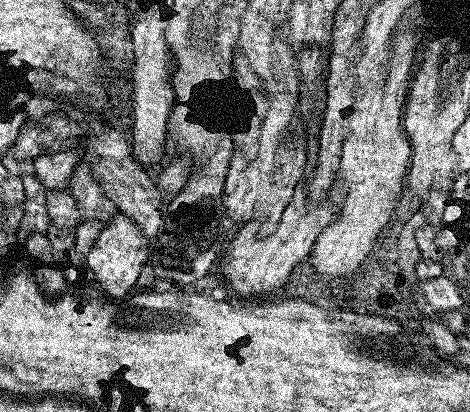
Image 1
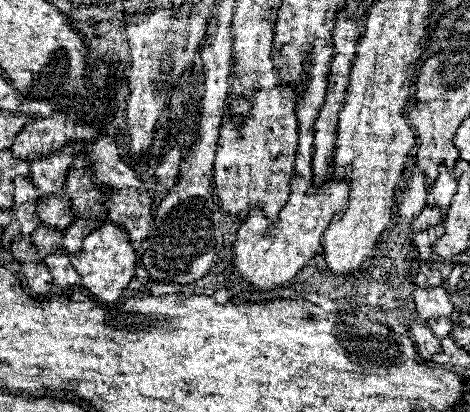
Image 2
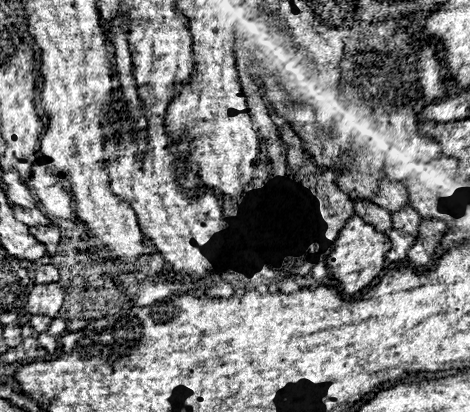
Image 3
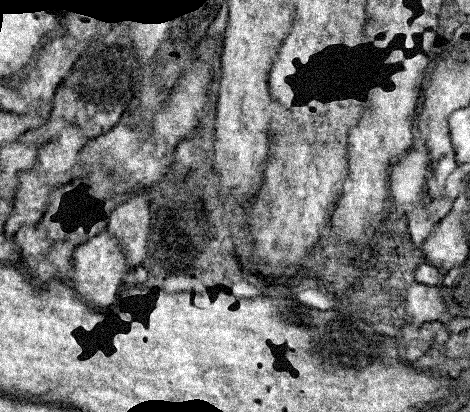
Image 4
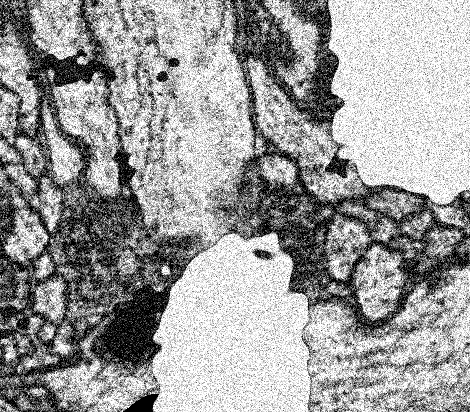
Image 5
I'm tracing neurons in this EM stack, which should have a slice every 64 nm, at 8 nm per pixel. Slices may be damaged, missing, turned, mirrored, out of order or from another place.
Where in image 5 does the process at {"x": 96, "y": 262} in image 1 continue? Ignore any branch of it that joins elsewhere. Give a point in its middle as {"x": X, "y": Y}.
{"x": 378, "y": 277}

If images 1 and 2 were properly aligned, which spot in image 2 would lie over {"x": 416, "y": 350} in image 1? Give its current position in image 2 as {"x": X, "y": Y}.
{"x": 402, "y": 351}

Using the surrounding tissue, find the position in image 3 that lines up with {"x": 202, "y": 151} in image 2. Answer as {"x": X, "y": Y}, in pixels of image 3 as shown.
{"x": 269, "y": 136}

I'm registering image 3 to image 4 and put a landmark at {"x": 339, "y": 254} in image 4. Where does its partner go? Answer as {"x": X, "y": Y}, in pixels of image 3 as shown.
{"x": 131, "y": 252}

